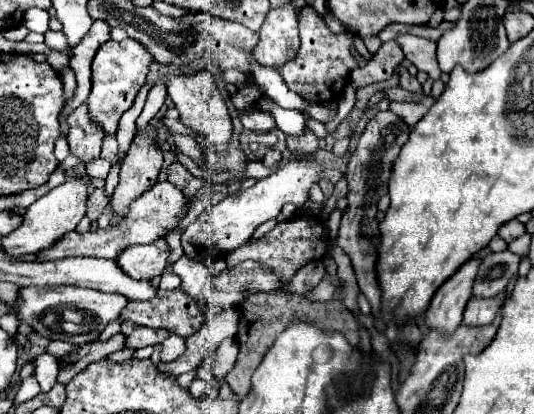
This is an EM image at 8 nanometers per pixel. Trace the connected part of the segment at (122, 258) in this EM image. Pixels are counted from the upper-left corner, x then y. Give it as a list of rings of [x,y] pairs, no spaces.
[[[162,238],[144,246],[128,246],[116,256],[116,264],[134,280],[152,280],[154,276],[160,276],[164,272],[168,254],[170,248]]]

